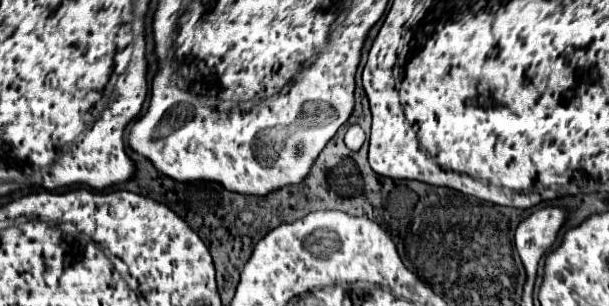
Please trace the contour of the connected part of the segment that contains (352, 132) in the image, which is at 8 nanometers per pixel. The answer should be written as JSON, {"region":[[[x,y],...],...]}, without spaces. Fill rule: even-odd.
{"region":[[[352,126],[352,128],[348,130],[348,134],[346,134],[346,146],[348,146],[352,152],[358,152],[358,150],[362,148],[364,140],[366,140],[366,136],[364,136],[364,130],[362,130],[360,126]]]}

